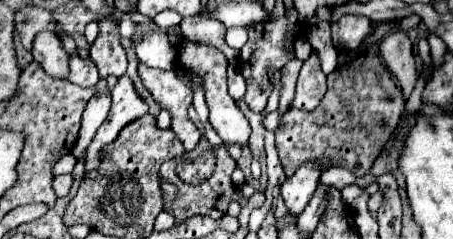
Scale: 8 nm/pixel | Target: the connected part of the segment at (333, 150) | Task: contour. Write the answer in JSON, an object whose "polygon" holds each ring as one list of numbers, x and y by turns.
{"polygon":[[373,49,361,53,355,61,329,75,327,93,319,107,313,111,289,109,281,117,275,145,285,175,293,175,295,169,309,159,319,161,321,165,345,167,355,177,367,175,381,147,395,129,401,111,403,99,381,57]]}

